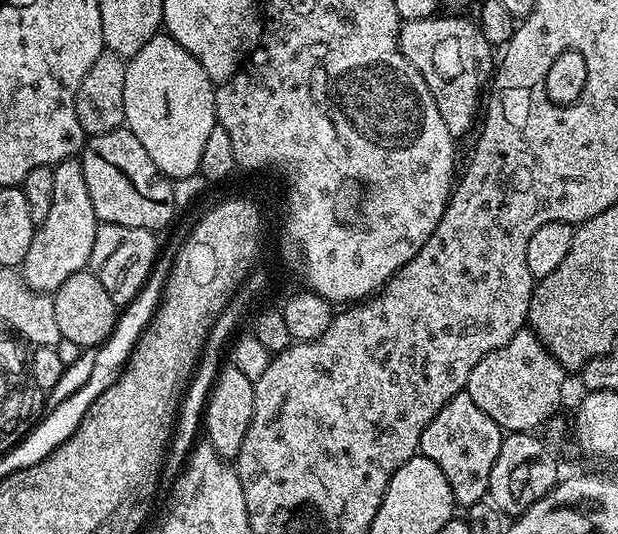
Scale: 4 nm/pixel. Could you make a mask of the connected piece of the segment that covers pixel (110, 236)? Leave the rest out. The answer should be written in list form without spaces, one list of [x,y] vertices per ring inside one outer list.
[[[99,223],[96,242],[92,242],[88,268],[96,274],[96,278],[100,278],[104,290],[108,290],[114,304],[119,306],[129,304],[144,286],[160,247],[160,240],[154,236],[157,235],[149,228]]]

